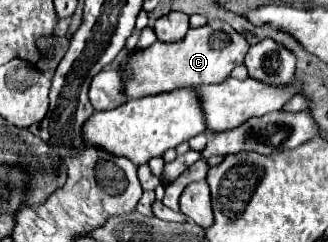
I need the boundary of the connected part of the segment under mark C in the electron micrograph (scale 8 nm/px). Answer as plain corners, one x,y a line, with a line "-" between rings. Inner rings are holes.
217,19
207,21
199,29
189,29
185,39
179,43
157,41
149,49
129,57
127,71
131,71
131,79
125,81
125,93
129,99
139,99
183,87
197,87
201,83
221,83
229,77
233,67
243,63
247,51
249,43
235,29

